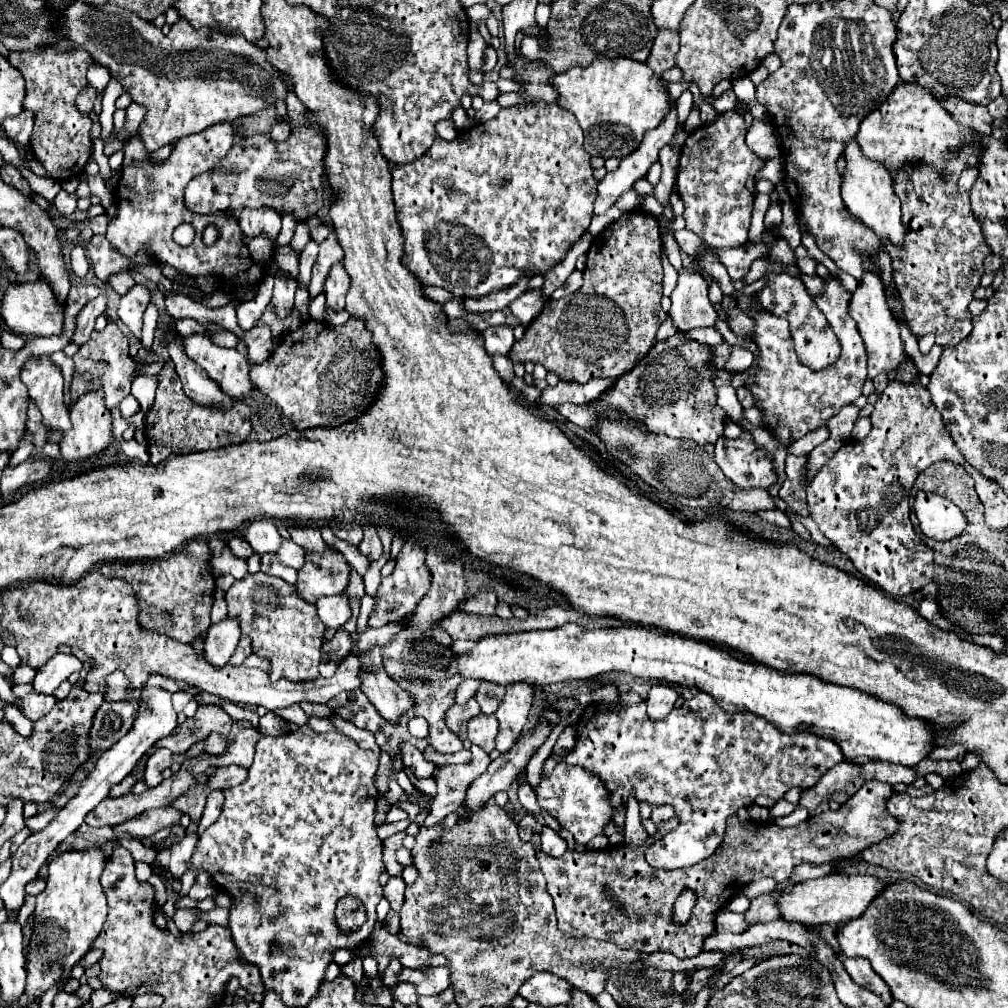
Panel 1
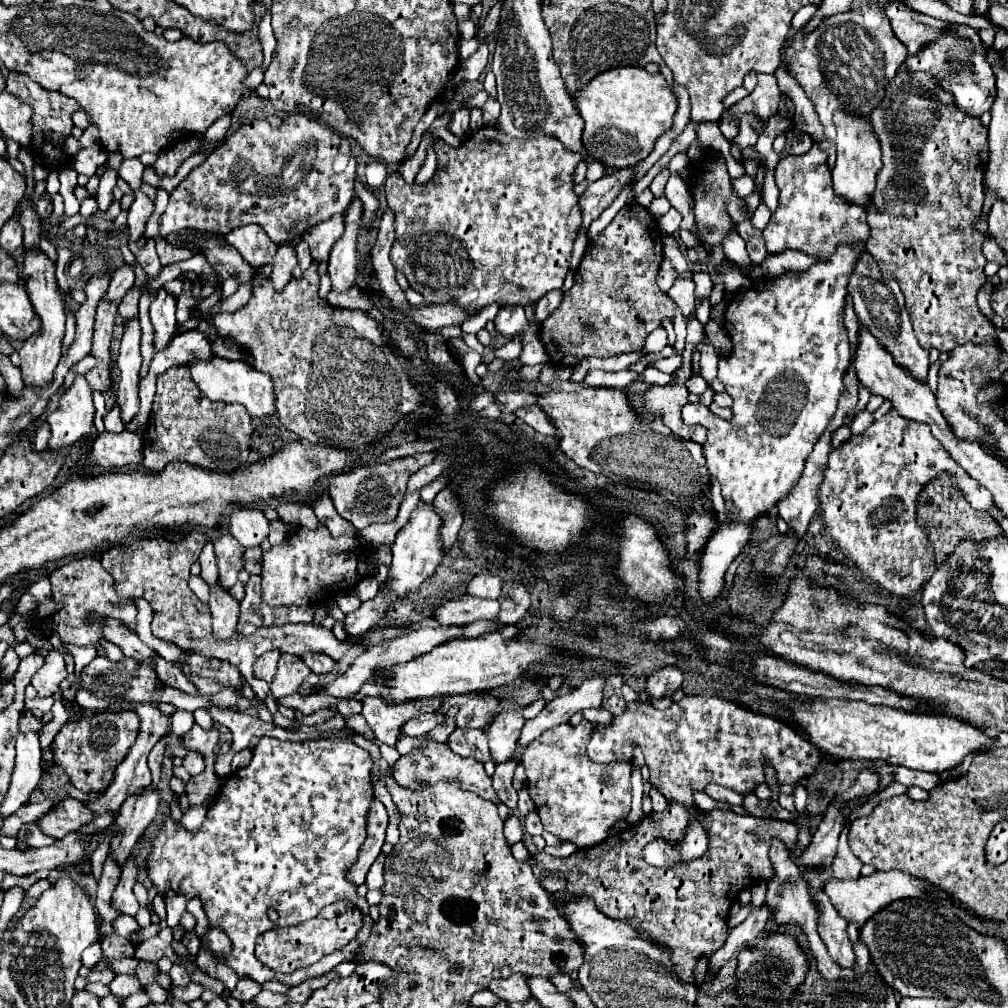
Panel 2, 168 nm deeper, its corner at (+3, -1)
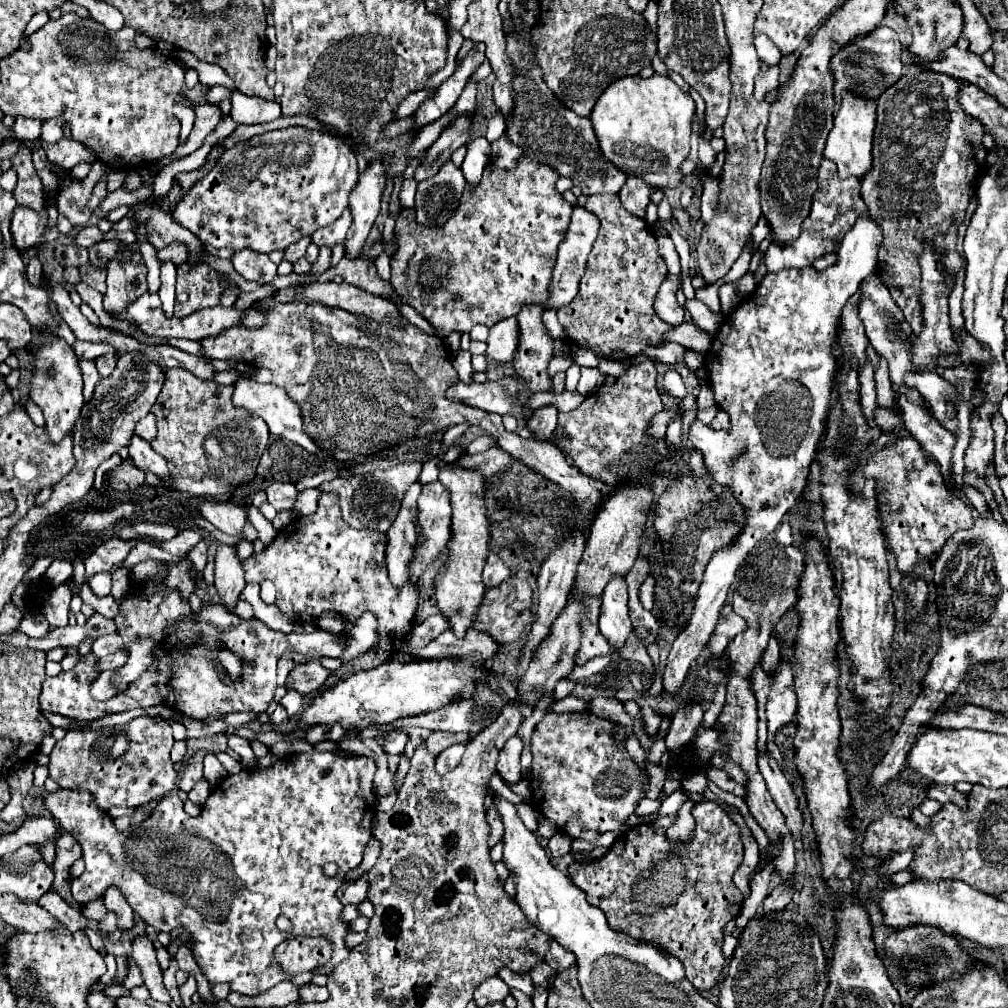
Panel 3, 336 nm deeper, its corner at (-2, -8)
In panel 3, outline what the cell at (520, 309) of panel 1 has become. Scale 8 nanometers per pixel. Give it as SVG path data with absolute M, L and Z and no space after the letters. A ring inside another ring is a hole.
M507 318L503 322L497 322L495 326L491 326L485 356L501 364L511 362L517 350L517 342L519 342L517 318Z

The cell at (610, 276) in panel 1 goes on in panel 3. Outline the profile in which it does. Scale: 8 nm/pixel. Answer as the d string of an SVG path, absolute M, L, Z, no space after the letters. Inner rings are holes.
M593 194L587 198L585 208L591 210L599 218L599 234L597 234L597 240L589 254L587 268L585 268L585 274L579 284L579 292L571 304L557 310L557 318L559 318L561 326L565 328L571 344L591 348L601 358L627 360L627 358L641 354L647 348L659 346L663 342L661 340L663 334L667 330L671 330L671 326L667 326L667 324L663 324L663 320L655 318L655 310L653 310L655 294L657 294L661 282L667 278L667 266L663 264L663 258L657 254L655 236L651 234L645 220L629 214L621 206L617 194Z

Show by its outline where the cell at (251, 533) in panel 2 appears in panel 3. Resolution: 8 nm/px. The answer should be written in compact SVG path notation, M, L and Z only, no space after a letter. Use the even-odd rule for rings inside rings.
M203 500L199 510L205 520L209 520L215 528L219 528L221 532L231 534L231 536L237 536L247 522L247 510L241 506L235 506L235 504Z

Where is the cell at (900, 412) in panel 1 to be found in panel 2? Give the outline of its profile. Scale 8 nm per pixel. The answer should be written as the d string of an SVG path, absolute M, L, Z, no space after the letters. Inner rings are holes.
M892 407L864 433L850 437L830 453L824 479L818 485L818 517L826 533L840 545L844 555L850 557L866 577L870 577L874 583L878 583L882 589L896 597L906 597L918 591L930 581L930 577L936 571L932 545L928 543L924 529L916 525L916 499L922 487L940 471L950 471L956 475L960 483L964 483L962 493L974 509L994 509L994 499L990 497L990 491L974 483L974 479L970 479L970 475L966 475L966 471L962 471L962 467L958 467L958 463L954 463L950 455L946 455L942 443L938 443L938 439L930 435L930 427L926 427L926 423L912 423L912 419L902 419L902 415L898 415L898 411L894 411Z

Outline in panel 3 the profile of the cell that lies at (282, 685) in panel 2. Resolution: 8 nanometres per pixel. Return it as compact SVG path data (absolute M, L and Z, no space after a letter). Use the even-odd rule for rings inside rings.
M289 690L289 692L281 698L279 704L287 710L289 718L293 718L295 714L299 714L299 712L303 710L303 696L301 696L299 692L295 692L295 690Z

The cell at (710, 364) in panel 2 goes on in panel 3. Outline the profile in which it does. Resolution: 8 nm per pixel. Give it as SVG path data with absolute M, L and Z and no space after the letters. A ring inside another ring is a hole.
M669 342L669 344L661 344L657 348L647 348L647 352L643 352L649 360L653 362L663 362L663 364L675 364L682 361L685 356L686 349L681 344Z

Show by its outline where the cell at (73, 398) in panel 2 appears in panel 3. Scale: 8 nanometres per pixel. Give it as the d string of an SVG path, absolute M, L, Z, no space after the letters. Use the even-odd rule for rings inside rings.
M41 338L39 350L35 354L33 376L31 376L31 398L43 410L45 428L53 442L61 442L67 434L73 432L73 426L83 408L81 392L83 392L83 378L73 348L61 338L55 338L55 342L43 342ZM61 376L65 378L61 380Z

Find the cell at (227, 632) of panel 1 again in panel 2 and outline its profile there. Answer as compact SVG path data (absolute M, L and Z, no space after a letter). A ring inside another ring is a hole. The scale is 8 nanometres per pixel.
M214 587L210 591L210 609L212 609L212 631L214 639L226 643L236 633L238 621L238 607L240 603L230 595L224 593L222 587Z

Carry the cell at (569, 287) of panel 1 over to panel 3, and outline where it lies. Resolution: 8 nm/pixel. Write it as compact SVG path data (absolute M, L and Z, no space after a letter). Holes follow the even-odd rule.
M535 304L523 306L523 310L517 314L523 348L515 352L513 370L515 376L525 382L529 392L553 392L551 376L547 374L547 362L551 360L555 340L549 336L549 332L543 332L545 328L541 316L543 310Z

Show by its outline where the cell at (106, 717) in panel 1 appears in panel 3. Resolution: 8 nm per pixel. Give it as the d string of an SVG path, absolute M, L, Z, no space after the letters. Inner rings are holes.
M139 716L113 728L69 730L49 754L49 776L61 788L87 788L101 810L109 806L137 808L163 798L177 786L177 772L169 758L171 746L169 722L153 716Z

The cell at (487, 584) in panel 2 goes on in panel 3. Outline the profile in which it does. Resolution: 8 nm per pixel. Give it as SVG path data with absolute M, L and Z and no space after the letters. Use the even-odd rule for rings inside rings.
M489 554L487 558L487 566L483 570L483 584L485 588L493 588L499 586L503 580L507 580L511 576L509 568L505 566L505 562L497 556L497 554Z

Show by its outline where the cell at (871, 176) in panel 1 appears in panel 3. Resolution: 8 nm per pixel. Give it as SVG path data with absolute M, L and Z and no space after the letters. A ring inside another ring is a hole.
M849 90L841 92L841 108L835 116L835 126L827 138L827 148L825 148L825 158L831 158L837 164L839 178L849 178L849 176L863 178L863 174L871 168L875 106L877 106L877 100L855 96Z

